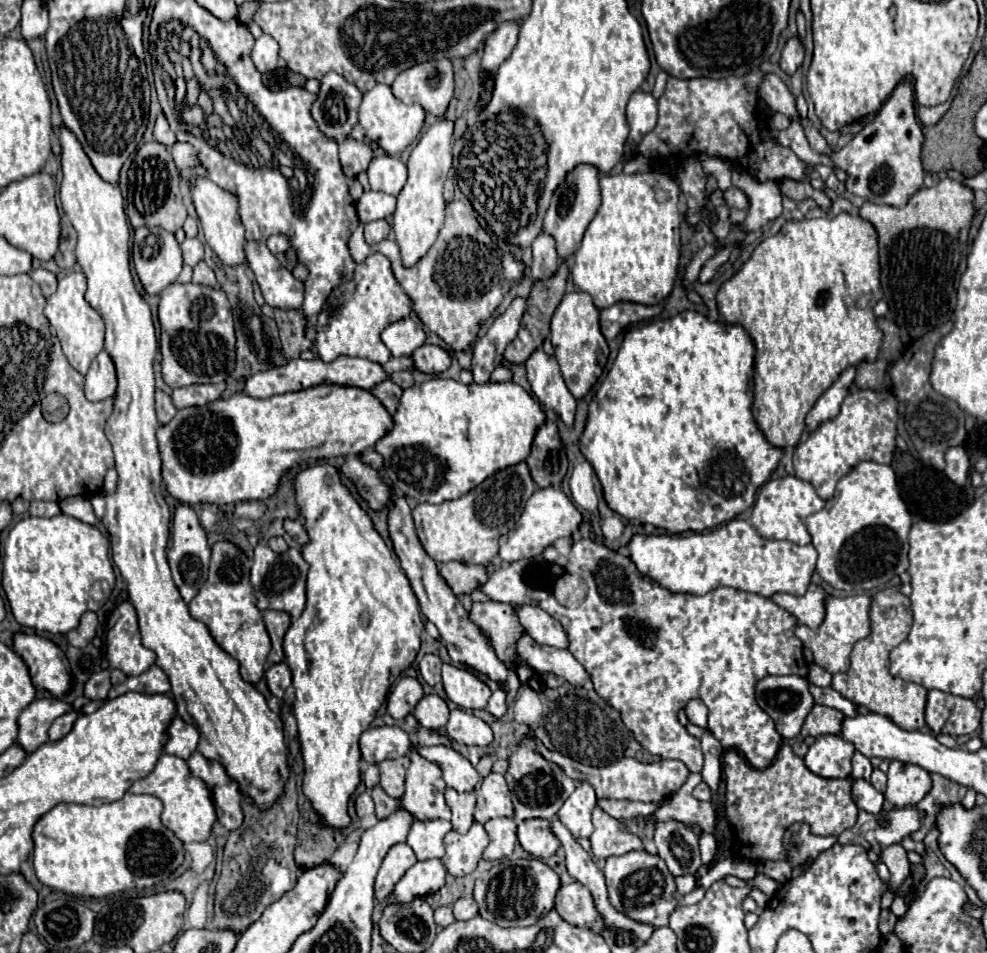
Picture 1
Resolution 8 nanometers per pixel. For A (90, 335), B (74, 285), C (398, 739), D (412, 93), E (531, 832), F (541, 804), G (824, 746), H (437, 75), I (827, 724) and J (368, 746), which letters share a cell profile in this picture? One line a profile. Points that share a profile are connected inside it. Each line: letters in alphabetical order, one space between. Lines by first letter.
A B
C J
D H
E
F
G
I

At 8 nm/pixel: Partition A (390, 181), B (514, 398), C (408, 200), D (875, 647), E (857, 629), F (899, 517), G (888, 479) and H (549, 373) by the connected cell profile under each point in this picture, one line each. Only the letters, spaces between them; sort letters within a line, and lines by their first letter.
A
B
C
D
E
F G
H

